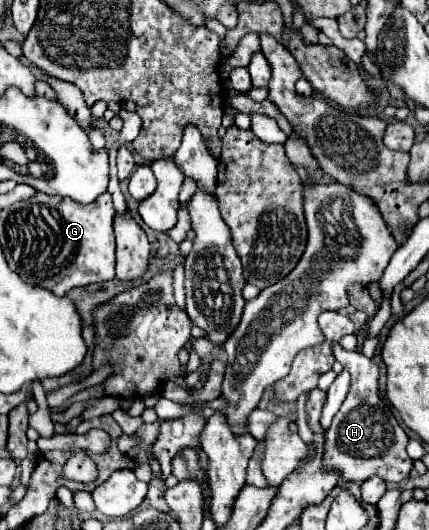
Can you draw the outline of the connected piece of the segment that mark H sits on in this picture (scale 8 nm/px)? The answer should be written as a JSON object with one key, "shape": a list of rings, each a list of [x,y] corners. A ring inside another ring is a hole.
{"shape":[[[338,342],[332,344],[332,354],[350,370],[352,388],[328,428],[322,464],[326,468],[338,468],[342,478],[350,482],[364,482],[370,476],[380,476],[386,482],[402,482],[412,470],[412,460],[406,454],[408,436],[380,398],[378,366],[362,352],[348,352]]]}

